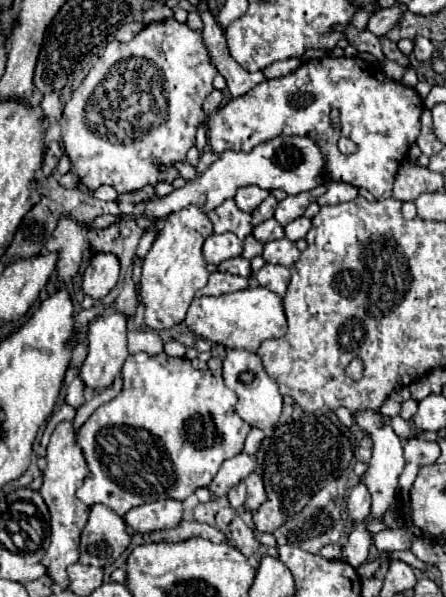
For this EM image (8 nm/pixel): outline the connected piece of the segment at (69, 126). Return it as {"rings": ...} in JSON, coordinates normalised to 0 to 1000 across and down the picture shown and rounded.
{"rings":[[[388,30],[325,44],[285,74],[267,67],[244,70],[182,144],[164,151],[159,168],[141,184],[137,235],[159,265],[164,288],[200,318],[244,308],[267,325],[303,322],[330,308],[348,312],[361,302],[388,305],[401,295],[392,271],[415,268],[419,251],[437,241],[442,211],[460,201],[455,168],[478,151],[473,137],[482,124],[487,117],[469,107],[451,54],[419,47],[419,40],[401,40]]]}

